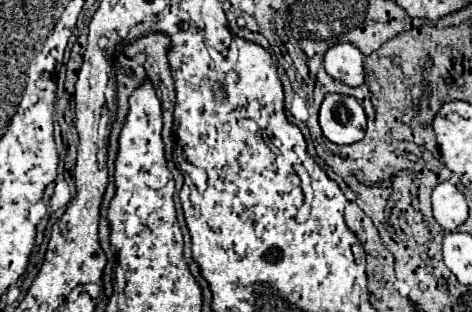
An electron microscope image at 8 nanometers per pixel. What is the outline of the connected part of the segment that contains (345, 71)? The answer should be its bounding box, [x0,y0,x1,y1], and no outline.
[325,43,365,87]

